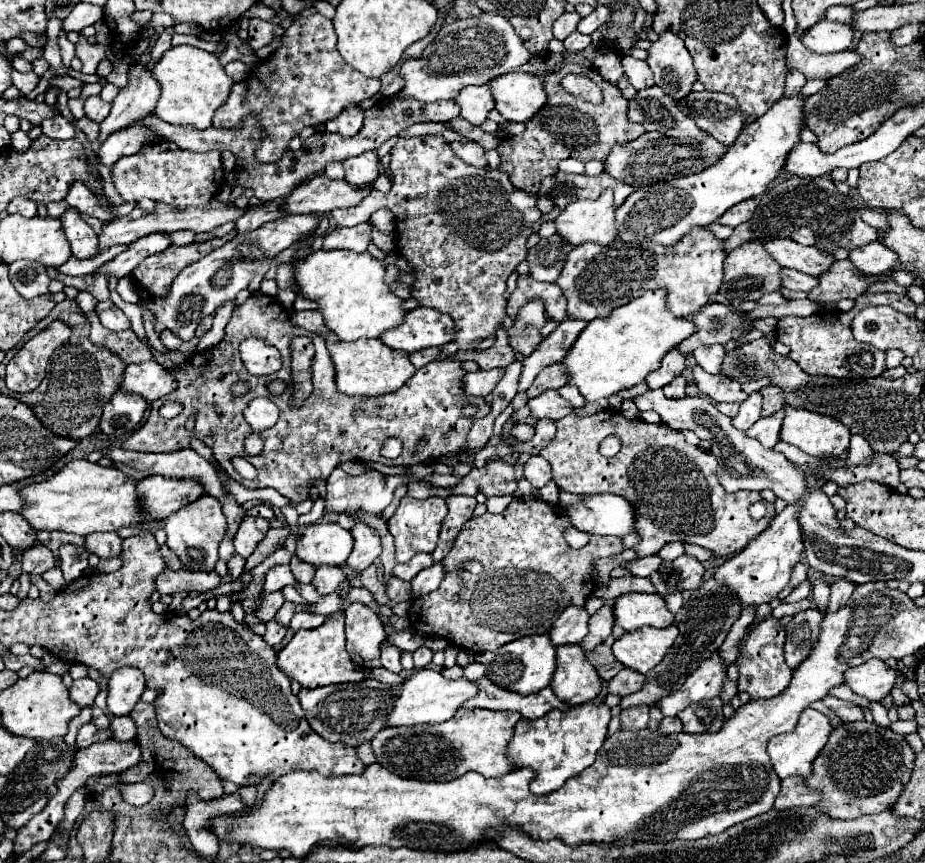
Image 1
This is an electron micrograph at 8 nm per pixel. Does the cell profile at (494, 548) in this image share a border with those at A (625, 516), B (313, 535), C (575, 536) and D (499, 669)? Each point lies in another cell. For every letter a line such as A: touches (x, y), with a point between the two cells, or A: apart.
A: touches (605, 535)
B: apart
C: touches (569, 544)
D: touches (511, 641)

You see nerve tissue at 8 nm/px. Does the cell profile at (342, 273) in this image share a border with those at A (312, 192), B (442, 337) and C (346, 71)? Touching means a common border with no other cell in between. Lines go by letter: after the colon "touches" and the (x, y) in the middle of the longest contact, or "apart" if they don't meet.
A: apart
B: touches (395, 326)
C: apart

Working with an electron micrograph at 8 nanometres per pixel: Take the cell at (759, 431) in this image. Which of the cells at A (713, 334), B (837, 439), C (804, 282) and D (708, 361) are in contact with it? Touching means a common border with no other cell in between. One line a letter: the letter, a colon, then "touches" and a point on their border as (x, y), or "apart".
A: apart
B: touches (781, 425)
C: apart
D: apart

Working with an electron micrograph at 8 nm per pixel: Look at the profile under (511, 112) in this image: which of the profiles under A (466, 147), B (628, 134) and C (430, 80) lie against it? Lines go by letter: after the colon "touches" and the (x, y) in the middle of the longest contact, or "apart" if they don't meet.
A: apart
B: touches (546, 100)
C: touches (501, 75)

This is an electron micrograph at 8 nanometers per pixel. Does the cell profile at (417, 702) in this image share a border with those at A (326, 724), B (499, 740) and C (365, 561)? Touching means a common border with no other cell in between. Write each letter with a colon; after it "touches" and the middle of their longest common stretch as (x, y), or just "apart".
A: touches (391, 707)
B: touches (423, 723)
C: apart

